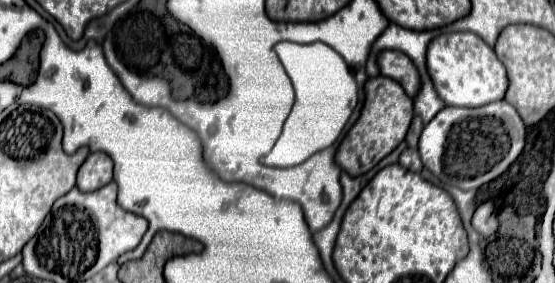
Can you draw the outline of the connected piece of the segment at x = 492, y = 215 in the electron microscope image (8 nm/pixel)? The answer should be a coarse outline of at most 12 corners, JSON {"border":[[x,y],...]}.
{"border":[[487,199],[473,215],[473,227],[489,237],[499,221],[495,201]]}

